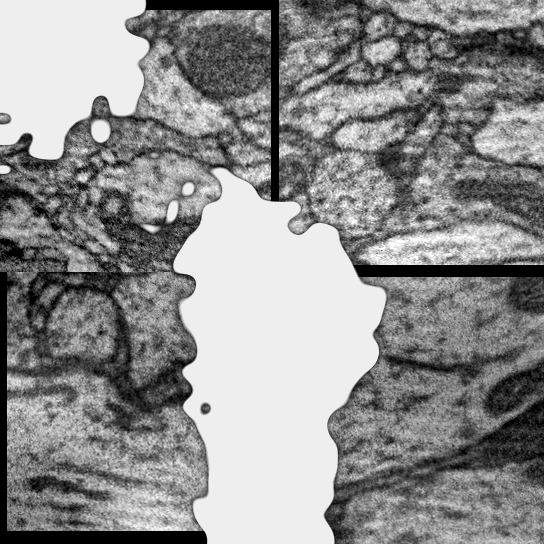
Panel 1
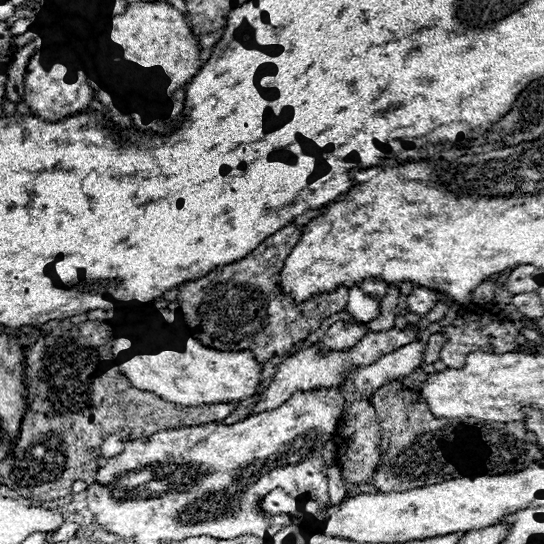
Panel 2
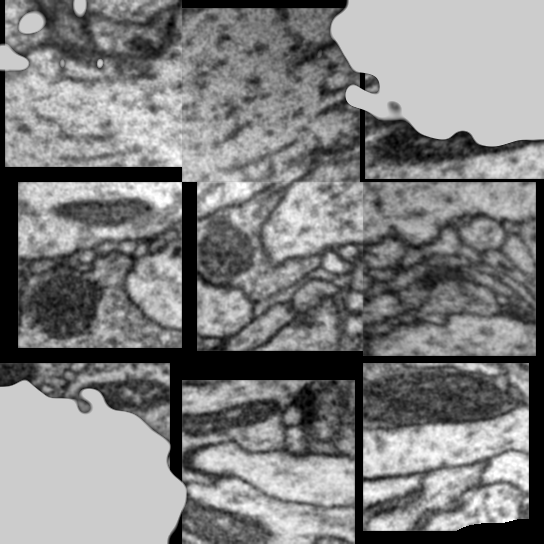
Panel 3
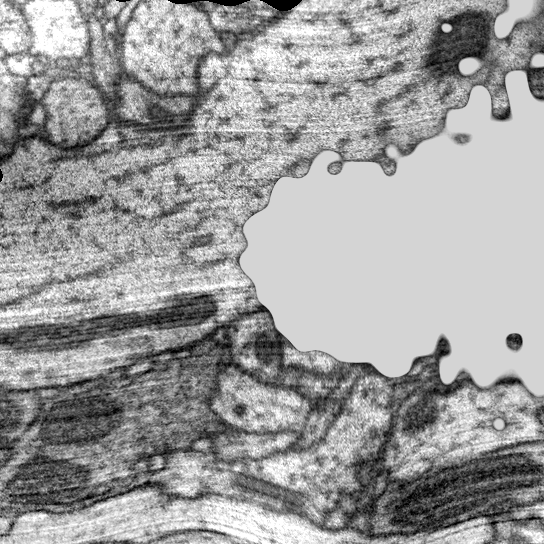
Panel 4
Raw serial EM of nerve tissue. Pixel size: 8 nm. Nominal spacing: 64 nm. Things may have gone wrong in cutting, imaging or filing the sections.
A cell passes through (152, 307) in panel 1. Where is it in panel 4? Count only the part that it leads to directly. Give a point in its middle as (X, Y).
(164, 41)

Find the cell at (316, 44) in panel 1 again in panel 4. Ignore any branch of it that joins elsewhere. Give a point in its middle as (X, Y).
(255, 345)

